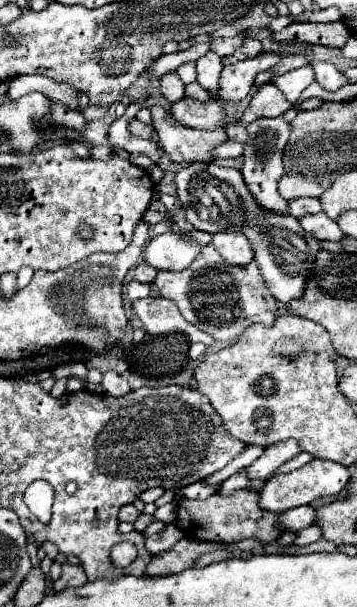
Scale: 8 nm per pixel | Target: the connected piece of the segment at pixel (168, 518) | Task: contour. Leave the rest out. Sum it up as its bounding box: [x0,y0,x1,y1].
[154,502,176,522]

